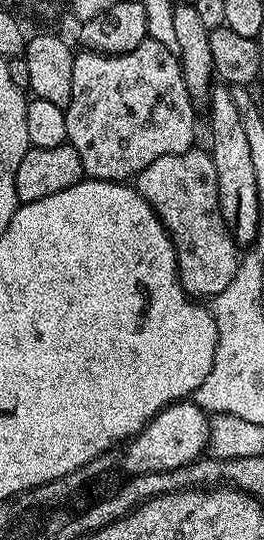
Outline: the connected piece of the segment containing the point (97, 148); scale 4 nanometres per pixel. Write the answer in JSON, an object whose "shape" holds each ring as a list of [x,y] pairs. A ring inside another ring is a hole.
{"shape":[[[146,40],[126,54],[98,54],[88,48],[74,53],[71,68],[71,100],[64,107],[67,120],[68,145],[79,152],[86,175],[102,182],[120,182],[136,179],[143,168],[159,156],[182,154],[194,149],[197,118],[193,115],[195,103],[183,80],[181,60],[163,44]]]}

